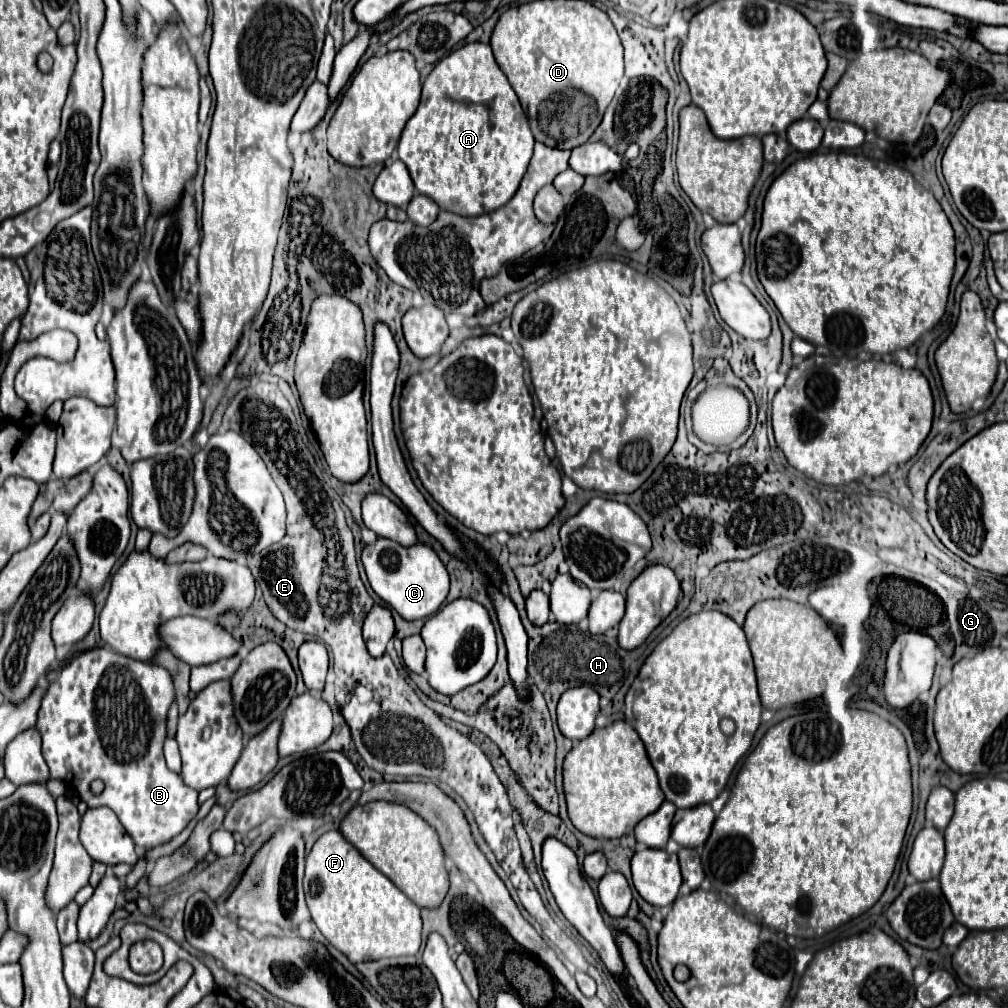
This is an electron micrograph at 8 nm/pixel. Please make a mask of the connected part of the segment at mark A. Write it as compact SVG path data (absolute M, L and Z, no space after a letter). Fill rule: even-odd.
M468 43L436 63L426 77L420 105L402 131L398 155L410 171L416 191L434 199L440 209L456 215L484 215L512 199L528 169L532 149L534 137L530 133L528 117L506 75L498 67L490 45Z

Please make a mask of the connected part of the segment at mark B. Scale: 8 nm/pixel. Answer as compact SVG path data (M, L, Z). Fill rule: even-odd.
M96 647L74 657L48 685L36 723L36 729L42 733L42 755L50 769L50 779L62 779L72 785L80 793L80 799L88 803L88 807L110 807L118 815L126 833L132 837L134 845L146 851L160 843L168 843L182 833L196 817L200 807L198 791L188 789L182 777L172 773L164 763L162 745L166 739L166 719L172 701L174 685L170 673L164 667L124 657L108 647ZM70 721L82 727L74 737L68 733ZM94 779L104 781L106 787L102 795L90 793L90 783Z

